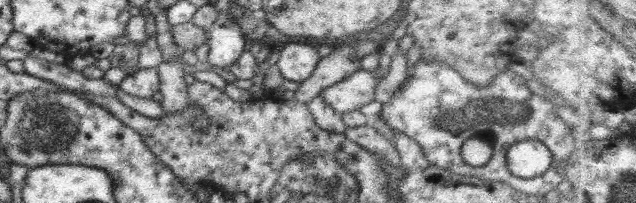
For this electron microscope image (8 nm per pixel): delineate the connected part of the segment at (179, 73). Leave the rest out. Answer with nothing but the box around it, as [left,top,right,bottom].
[156,61,189,114]

